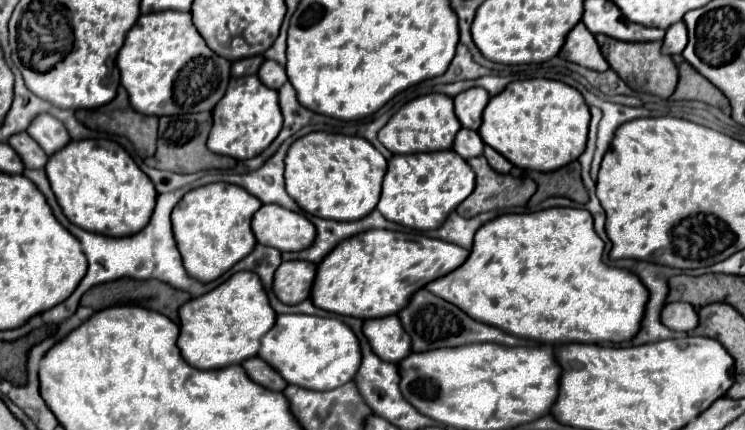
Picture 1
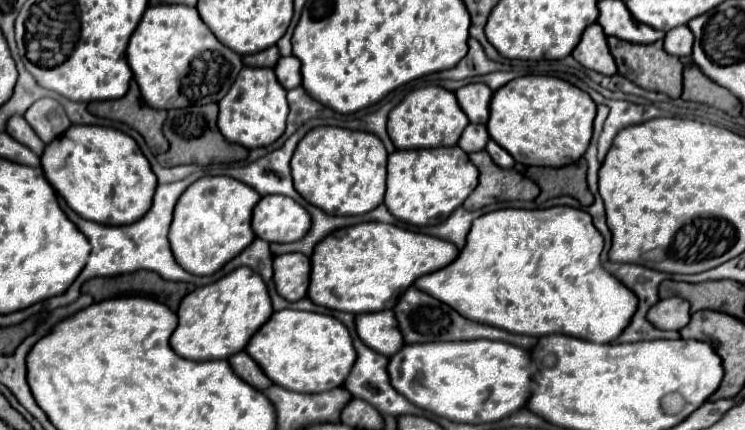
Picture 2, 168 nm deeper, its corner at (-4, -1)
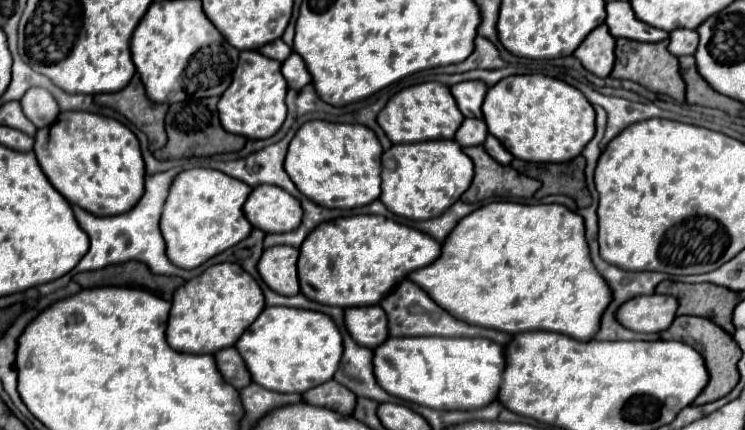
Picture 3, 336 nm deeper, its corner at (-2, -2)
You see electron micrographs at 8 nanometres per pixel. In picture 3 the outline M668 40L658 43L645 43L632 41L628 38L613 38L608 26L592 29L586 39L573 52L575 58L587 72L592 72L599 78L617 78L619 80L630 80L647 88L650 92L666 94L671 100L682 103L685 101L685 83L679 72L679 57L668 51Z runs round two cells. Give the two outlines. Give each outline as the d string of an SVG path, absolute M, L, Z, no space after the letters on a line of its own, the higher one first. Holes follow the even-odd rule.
M602 23L592 29L573 55L592 75L599 78L610 77L615 63L615 38L610 35L608 26Z
M628 38L615 39L615 63L611 72L612 78L630 80L647 88L650 92L666 94L671 100L685 101L685 83L679 72L679 57L668 51L668 40L658 43L632 41Z

